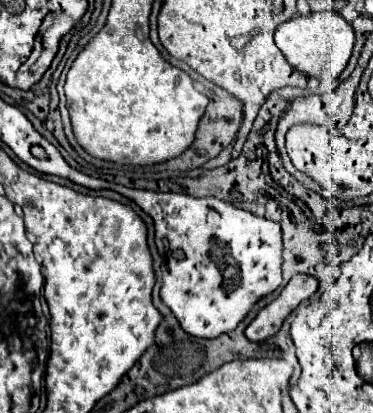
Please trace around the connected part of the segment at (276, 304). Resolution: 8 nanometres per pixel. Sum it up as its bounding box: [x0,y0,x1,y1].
[246,274,318,342]

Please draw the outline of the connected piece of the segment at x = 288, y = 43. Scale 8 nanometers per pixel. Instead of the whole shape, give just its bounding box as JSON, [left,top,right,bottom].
[274,10,354,80]

